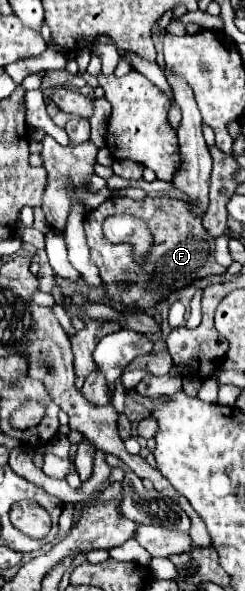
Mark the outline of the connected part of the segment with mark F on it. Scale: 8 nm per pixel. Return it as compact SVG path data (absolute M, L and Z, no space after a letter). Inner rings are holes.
M109 197L97 209L85 215L85 235L91 251L91 261L99 267L99 277L105 287L105 295L109 301L121 303L125 309L139 305L139 311L153 311L163 303L171 293L191 285L197 279L205 279L211 275L227 273L227 267L219 265L213 257L215 239L209 237L209 231L203 227L203 215L195 215L191 211L189 201L171 199L171 197L147 197L145 201L133 201L129 197ZM117 213L139 215L145 221L153 235L153 247L145 261L135 259L135 249L129 243L113 245L103 237L101 225L103 219Z

